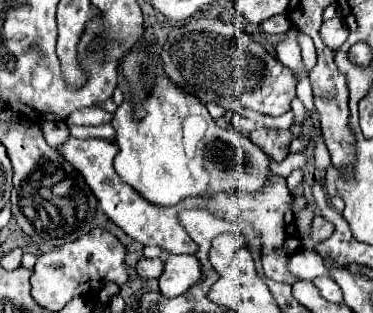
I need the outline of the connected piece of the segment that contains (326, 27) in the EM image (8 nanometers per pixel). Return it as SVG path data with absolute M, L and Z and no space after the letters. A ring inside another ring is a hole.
M333 18L321 26L323 42L327 42L331 48L339 48L347 40L347 28L343 18Z

